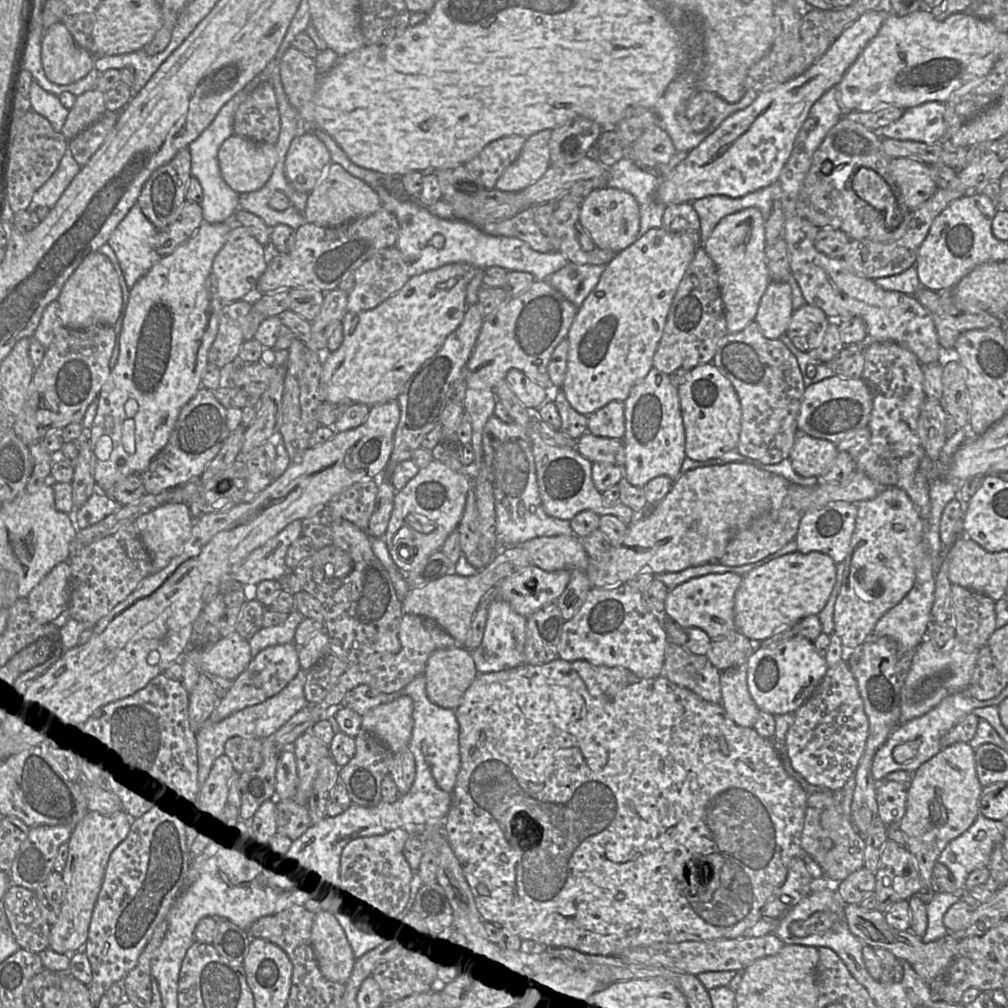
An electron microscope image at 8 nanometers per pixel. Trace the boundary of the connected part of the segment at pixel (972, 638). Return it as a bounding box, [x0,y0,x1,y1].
[951,584,997,651]

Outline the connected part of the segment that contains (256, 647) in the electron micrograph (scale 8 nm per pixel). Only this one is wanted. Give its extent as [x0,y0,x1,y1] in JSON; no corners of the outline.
[248,609,304,657]

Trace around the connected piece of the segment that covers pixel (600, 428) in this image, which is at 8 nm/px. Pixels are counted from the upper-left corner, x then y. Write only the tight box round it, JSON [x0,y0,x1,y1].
[588,401,625,440]

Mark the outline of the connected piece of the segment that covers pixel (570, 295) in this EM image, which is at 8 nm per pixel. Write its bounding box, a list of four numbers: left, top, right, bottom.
[547,262,605,308]

